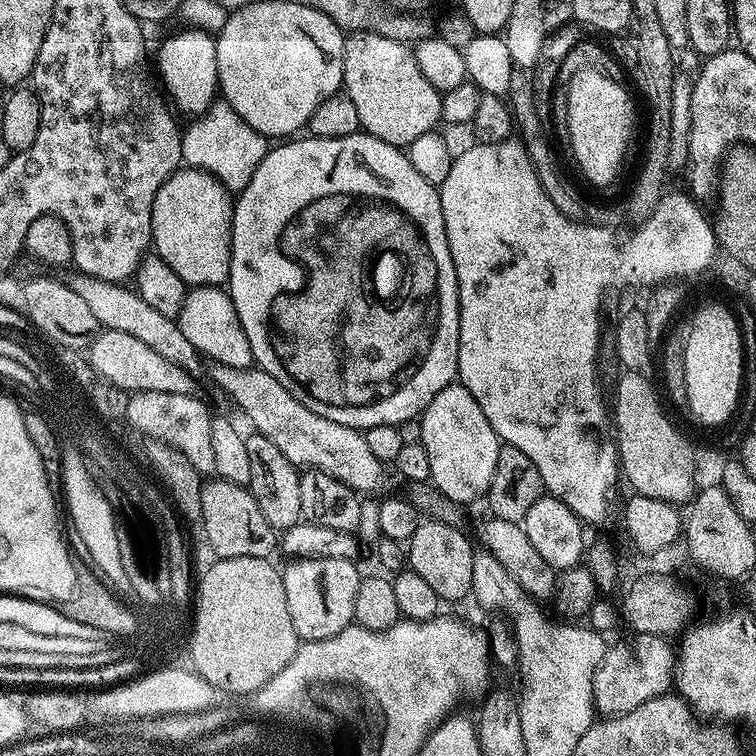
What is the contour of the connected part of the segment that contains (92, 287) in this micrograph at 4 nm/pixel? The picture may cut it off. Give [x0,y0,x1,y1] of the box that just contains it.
[71,274,202,374]

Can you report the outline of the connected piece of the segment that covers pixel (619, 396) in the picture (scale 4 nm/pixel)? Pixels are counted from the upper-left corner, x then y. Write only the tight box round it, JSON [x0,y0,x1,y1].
[614,371,698,505]

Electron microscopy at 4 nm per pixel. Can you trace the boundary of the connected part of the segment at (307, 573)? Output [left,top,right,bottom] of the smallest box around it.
[283,558,362,641]

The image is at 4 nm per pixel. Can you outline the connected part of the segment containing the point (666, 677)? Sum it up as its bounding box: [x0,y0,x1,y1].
[592,630,676,718]

